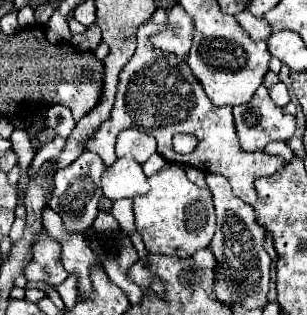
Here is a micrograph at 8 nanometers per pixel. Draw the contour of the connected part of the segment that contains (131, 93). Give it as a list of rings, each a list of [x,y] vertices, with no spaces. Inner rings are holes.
[[[144,22],[138,28],[138,48],[120,74],[112,118],[104,122],[104,126],[98,128],[98,134],[86,142],[86,150],[100,154],[106,166],[110,166],[116,160],[114,154],[116,136],[126,128],[134,128],[154,136],[158,142],[158,154],[162,154],[168,162],[188,164],[210,174],[220,174],[230,182],[232,192],[240,200],[244,200],[250,206],[258,204],[254,182],[264,176],[274,176],[274,172],[284,168],[286,160],[282,156],[270,156],[264,152],[250,154],[238,146],[232,108],[214,106],[210,98],[206,98],[206,92],[202,90],[198,80],[190,74],[186,62],[178,62],[178,58],[174,58],[172,54],[162,54],[162,50],[154,50],[150,42],[146,42],[148,36],[158,34],[162,30],[164,24],[152,24],[152,22]],[[130,66],[136,66],[136,70],[130,72]],[[176,132],[194,134],[198,138],[198,146],[192,154],[180,156],[172,150],[172,136]]]

